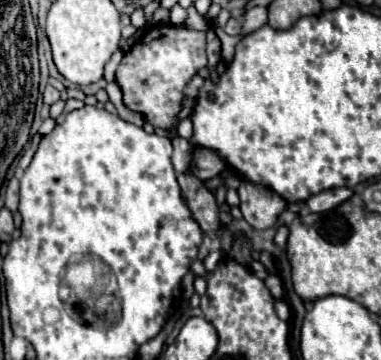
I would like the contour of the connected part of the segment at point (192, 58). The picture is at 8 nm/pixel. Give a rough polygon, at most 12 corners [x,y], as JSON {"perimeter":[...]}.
{"perimeter":[[155,25],[117,67],[123,105],[177,131],[205,33]]}

